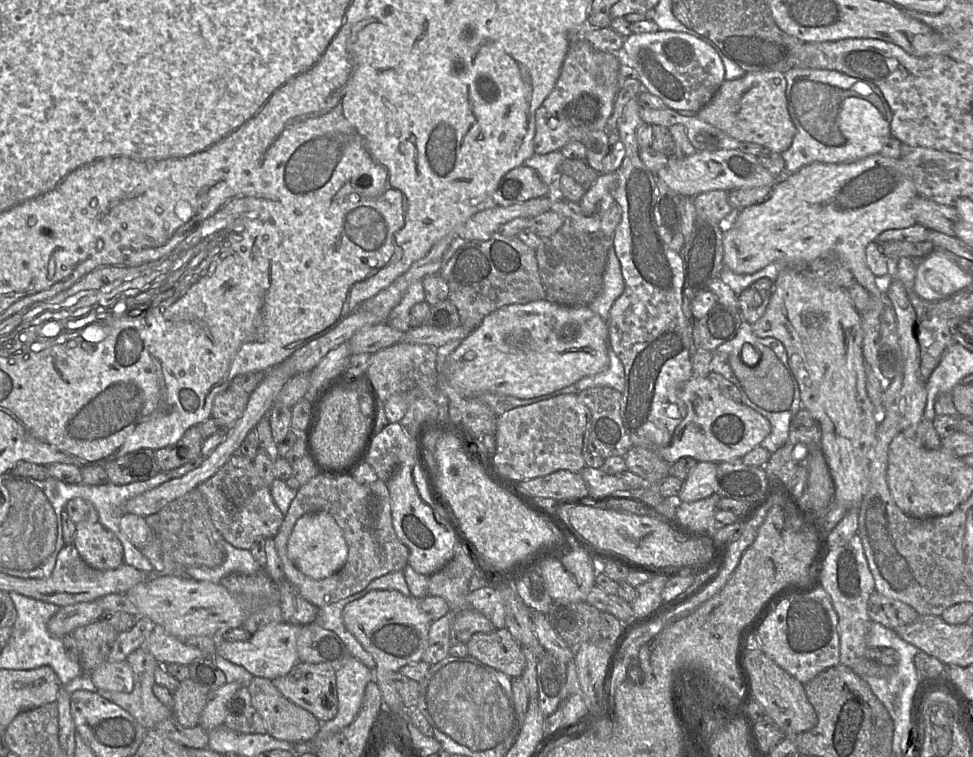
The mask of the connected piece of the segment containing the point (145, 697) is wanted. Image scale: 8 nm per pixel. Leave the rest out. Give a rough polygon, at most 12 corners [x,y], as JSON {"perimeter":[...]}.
{"perimeter":[[138,648],[125,660],[133,671],[129,693],[95,689],[144,728],[173,717],[153,694],[160,665]]}

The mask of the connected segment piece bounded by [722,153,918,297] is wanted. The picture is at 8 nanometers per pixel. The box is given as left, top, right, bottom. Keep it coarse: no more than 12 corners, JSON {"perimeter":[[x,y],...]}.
{"perimeter":[[881,153],[780,176],[723,229],[752,274],[834,255],[872,296],[865,250],[917,222],[911,169]]}

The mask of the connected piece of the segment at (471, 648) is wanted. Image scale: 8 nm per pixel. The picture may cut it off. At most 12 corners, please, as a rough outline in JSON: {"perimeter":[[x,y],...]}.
{"perimeter":[[507,628],[475,633],[469,655],[521,677],[523,648]]}

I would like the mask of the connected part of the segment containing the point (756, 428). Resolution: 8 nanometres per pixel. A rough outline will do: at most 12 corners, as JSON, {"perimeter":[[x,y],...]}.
{"perimeter":[[693,375],[686,414],[658,450],[714,463],[741,459],[770,434],[767,418]]}

